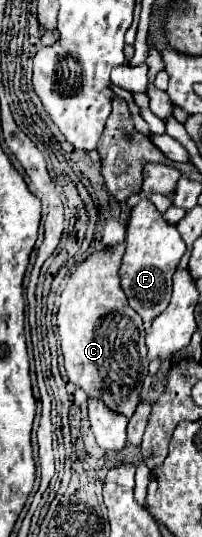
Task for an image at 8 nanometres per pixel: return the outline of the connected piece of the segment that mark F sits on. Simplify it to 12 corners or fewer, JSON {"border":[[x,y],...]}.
{"border":[[150,200],[130,214],[120,266],[128,304],[148,326],[170,304],[184,252]]}

